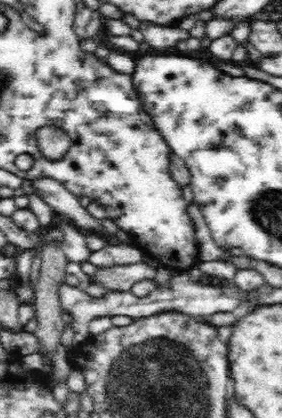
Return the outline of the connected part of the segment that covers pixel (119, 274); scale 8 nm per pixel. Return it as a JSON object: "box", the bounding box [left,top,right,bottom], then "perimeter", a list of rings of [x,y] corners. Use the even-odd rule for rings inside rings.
{"box":[90,263,156,291],"perimeter":[[[146,263],[99,267],[90,277],[90,286],[102,286],[107,291],[131,291],[139,279],[154,279],[156,270]]]}

